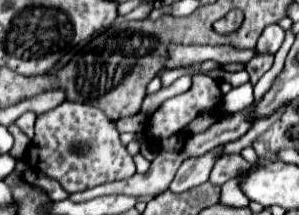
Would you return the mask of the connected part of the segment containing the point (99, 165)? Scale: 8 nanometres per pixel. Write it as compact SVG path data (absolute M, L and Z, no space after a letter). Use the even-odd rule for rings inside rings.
M65 101L37 117L35 137L27 147L25 159L37 171L57 179L69 193L85 191L107 181L125 179L135 173L133 155L129 155L127 147L121 143L115 123L107 119L97 107L75 101ZM71 145L83 145L83 151L75 153Z

